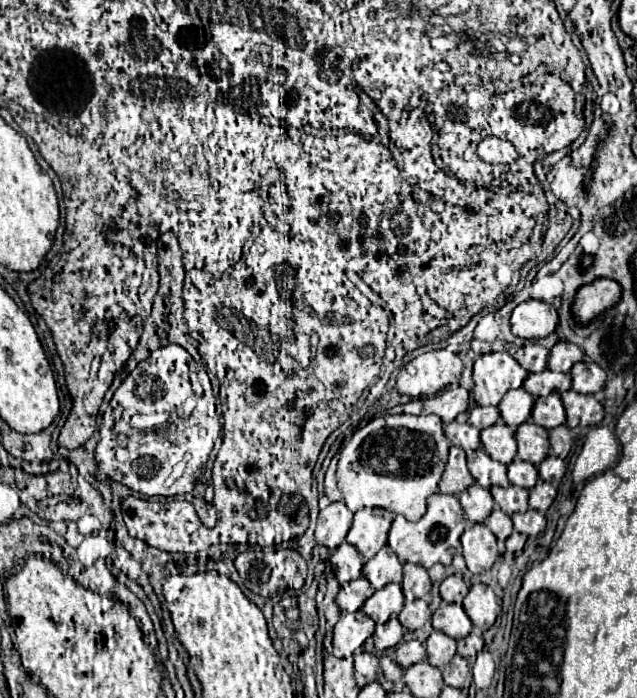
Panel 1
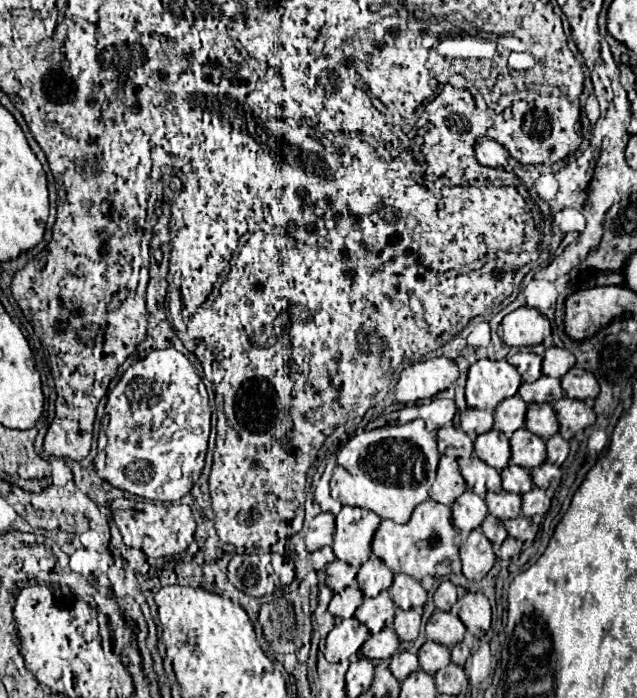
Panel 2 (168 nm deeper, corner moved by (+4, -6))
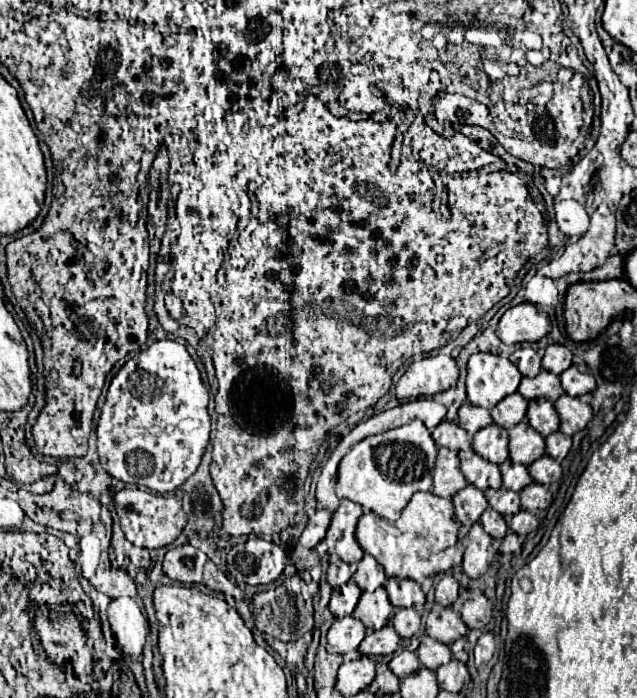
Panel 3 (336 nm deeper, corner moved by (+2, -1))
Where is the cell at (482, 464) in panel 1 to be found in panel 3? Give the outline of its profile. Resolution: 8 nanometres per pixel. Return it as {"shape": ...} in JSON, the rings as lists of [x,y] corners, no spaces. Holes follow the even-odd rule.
{"shape":[[[466,450],[466,452],[458,454],[458,458],[460,458],[462,474],[466,476],[466,480],[470,484],[474,484],[480,490],[486,490],[486,488],[492,488],[492,486],[500,486],[498,468],[492,462],[486,462],[474,450]],[[496,480],[498,480],[498,484],[496,484]]]}

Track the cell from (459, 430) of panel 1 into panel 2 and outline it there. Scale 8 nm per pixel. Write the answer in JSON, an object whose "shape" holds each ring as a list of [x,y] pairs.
{"shape":[[[454,425],[442,427],[436,433],[438,439],[438,449],[442,455],[454,455],[454,457],[470,457],[474,451],[474,443],[470,441],[470,437]]]}

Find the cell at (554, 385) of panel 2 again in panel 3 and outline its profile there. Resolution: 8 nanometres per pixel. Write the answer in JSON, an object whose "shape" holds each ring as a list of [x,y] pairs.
{"shape":[[[542,370],[538,376],[534,378],[522,378],[520,386],[518,386],[518,392],[526,398],[526,400],[534,400],[534,398],[546,398],[550,402],[558,400],[564,390],[562,390],[562,384],[560,384],[560,378],[552,372],[546,372]]]}

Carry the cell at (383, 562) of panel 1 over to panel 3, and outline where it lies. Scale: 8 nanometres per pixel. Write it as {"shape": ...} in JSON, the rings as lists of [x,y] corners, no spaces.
{"shape":[[[364,556],[358,562],[358,570],[354,572],[354,582],[364,590],[364,592],[374,592],[378,586],[382,586],[386,580],[382,566],[372,558],[372,556]]]}

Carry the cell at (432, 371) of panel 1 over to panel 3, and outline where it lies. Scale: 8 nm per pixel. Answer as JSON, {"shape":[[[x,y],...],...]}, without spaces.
{"shape":[[[434,354],[424,360],[416,360],[408,366],[404,376],[396,384],[396,396],[398,400],[434,396],[456,386],[456,380],[458,380],[456,360],[444,354]]]}

